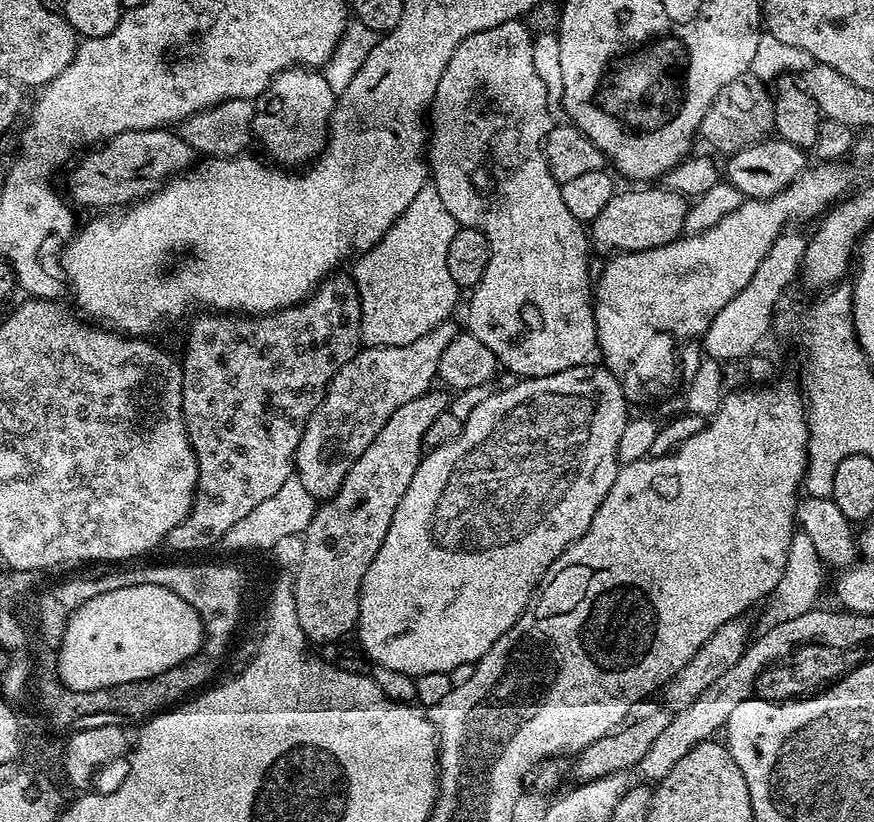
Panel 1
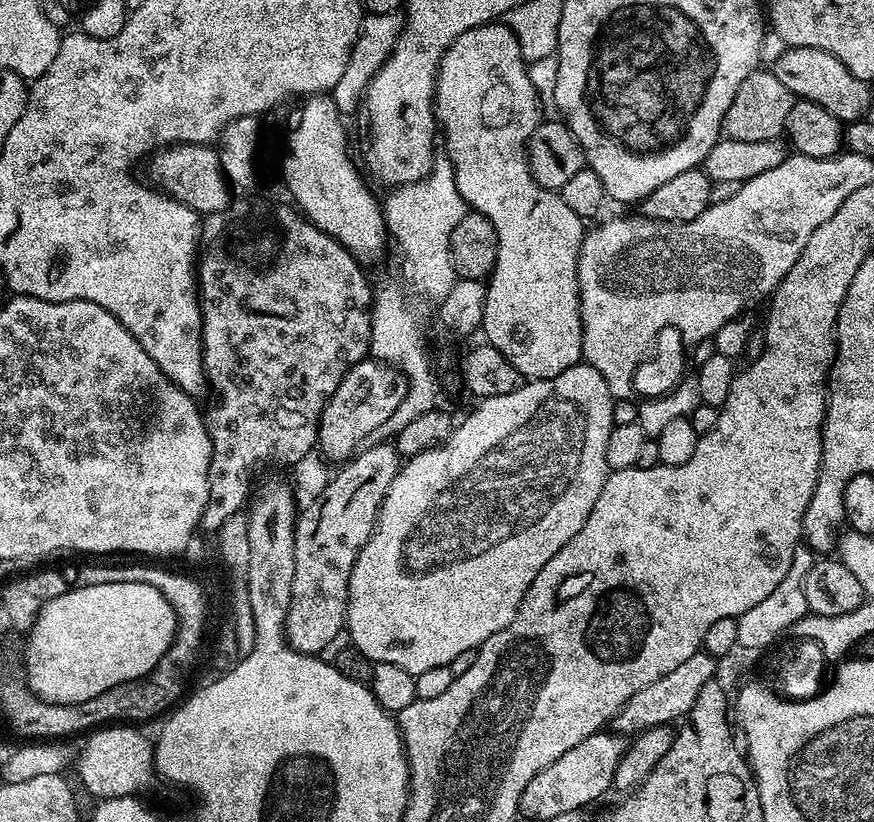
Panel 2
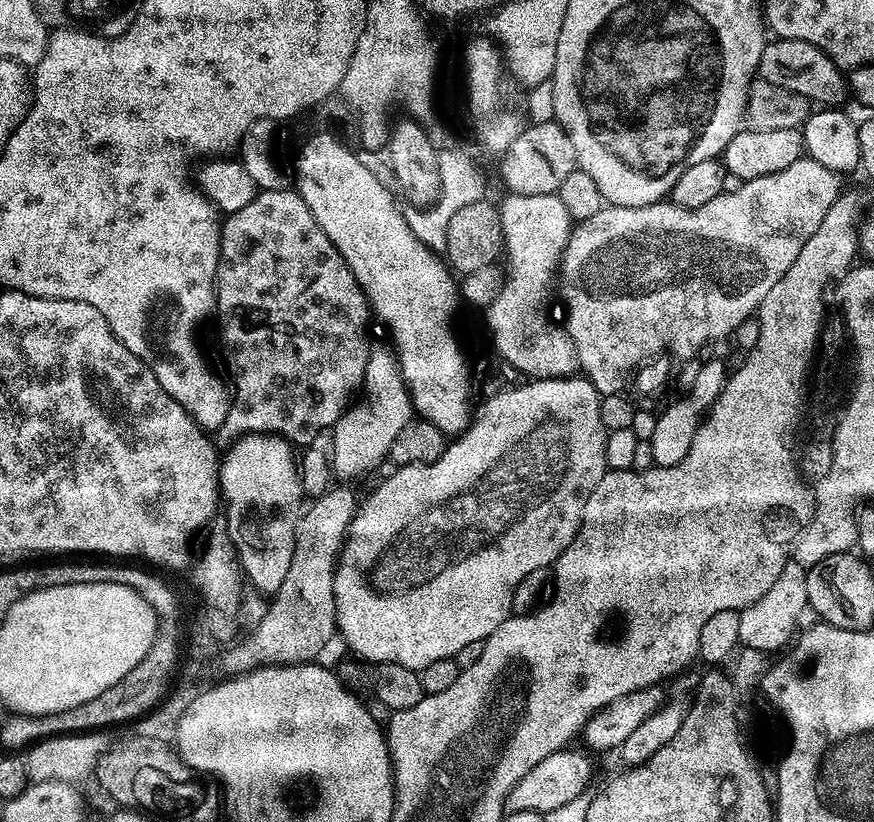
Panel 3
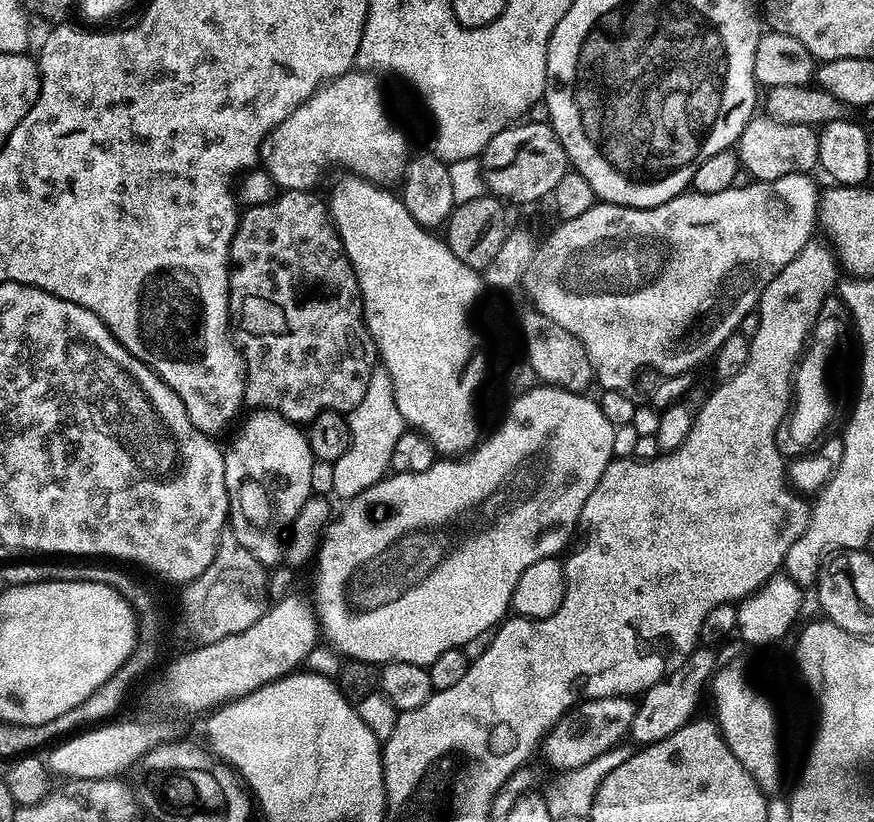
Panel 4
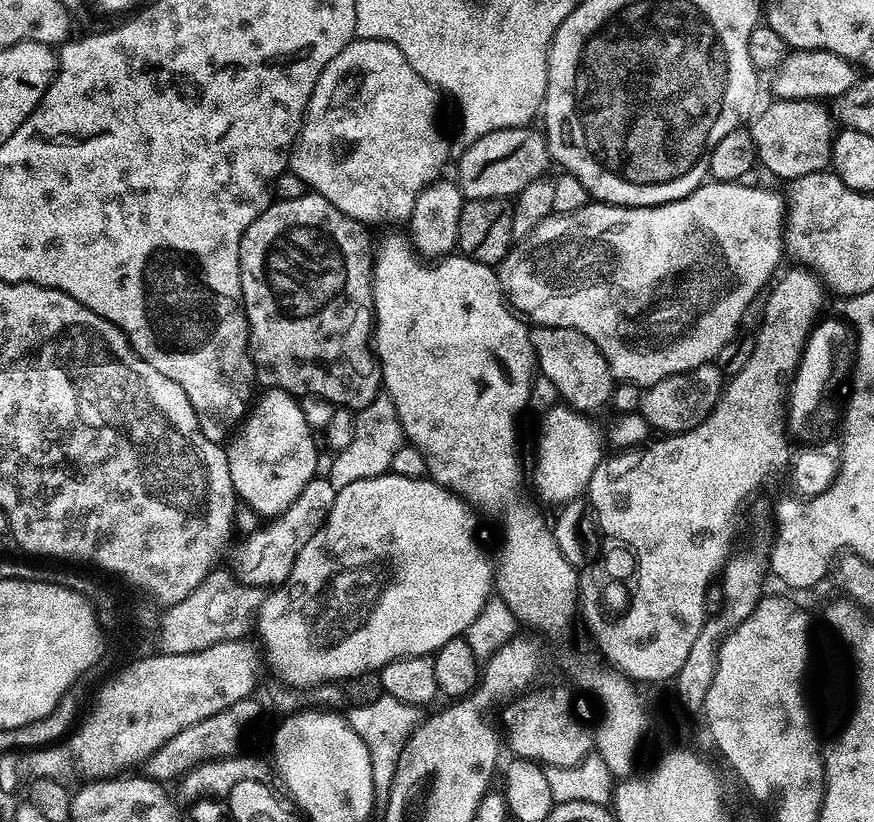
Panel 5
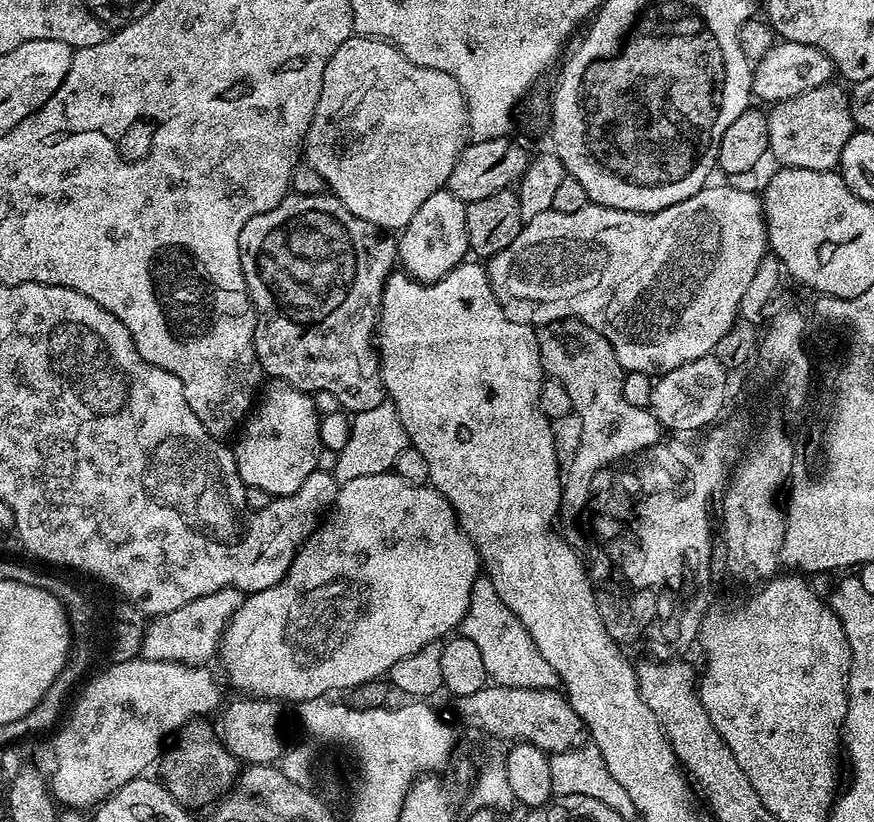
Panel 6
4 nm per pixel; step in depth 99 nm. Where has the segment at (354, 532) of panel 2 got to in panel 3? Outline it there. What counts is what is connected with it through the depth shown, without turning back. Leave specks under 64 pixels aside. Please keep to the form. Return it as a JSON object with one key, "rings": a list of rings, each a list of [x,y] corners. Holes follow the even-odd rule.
{"rings":[[[332,486],[321,496],[315,497],[301,515],[300,525],[296,527],[294,558],[290,558],[290,570],[286,573],[286,579],[282,581],[282,586],[274,594],[273,600],[276,601],[269,606],[268,613],[260,620],[260,625],[244,641],[241,639],[239,642],[233,643],[228,648],[229,652],[223,653],[224,668],[228,674],[243,674],[269,666],[306,664],[315,661],[318,650],[332,636],[337,635],[336,599],[334,598],[336,561],[340,555],[340,549],[344,546],[344,537],[348,535],[348,526],[351,524],[352,517],[355,516],[358,507],[358,496],[348,489],[351,487],[340,487],[344,488]]]}

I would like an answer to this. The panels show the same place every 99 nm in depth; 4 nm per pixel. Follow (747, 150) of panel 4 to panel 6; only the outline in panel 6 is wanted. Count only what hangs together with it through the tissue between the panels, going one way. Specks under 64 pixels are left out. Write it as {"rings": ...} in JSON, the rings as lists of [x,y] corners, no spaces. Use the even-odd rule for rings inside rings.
{"rings":[[[829,82],[806,94],[771,105],[768,117],[768,152],[785,168],[831,172],[840,163],[842,146],[852,137],[854,125],[848,105],[849,93]]]}

